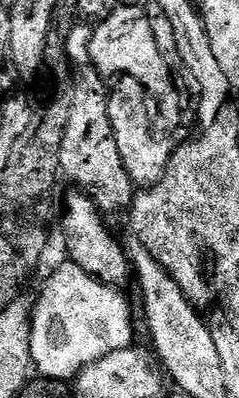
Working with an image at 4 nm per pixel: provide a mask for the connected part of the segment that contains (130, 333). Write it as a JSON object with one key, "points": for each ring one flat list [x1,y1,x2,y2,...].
{"points":[[63,261,51,273,50,280,42,287,42,296,32,307,32,361,37,374,44,379,70,381,88,365,100,361,100,357,131,346,135,342,134,319,130,316,130,303,122,295,125,294,119,288,104,285,96,277,88,277,75,263]]}

